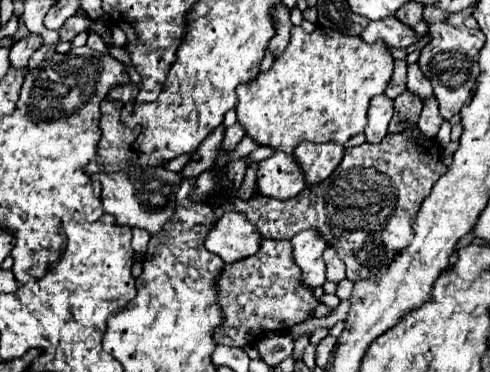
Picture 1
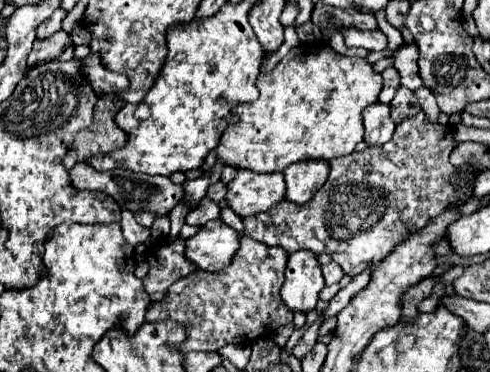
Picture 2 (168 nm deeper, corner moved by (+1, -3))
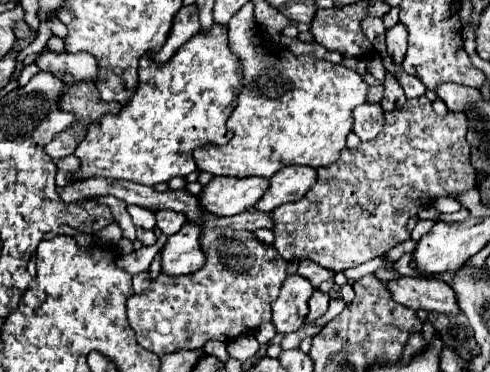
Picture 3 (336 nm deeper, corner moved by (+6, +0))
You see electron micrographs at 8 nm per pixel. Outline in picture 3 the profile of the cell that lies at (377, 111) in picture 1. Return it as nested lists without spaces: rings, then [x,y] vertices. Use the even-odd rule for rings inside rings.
[[[364,102],[362,106],[354,108],[354,134],[360,136],[360,140],[374,140],[384,128],[384,110],[380,104]]]

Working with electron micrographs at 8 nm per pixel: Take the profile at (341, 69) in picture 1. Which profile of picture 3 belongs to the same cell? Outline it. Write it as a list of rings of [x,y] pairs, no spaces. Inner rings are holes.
[[[248,2],[248,4],[244,4],[244,6],[230,18],[230,22],[228,22],[230,50],[242,60],[242,66],[244,66],[244,70],[242,70],[242,74],[244,74],[244,88],[242,88],[242,92],[238,94],[238,100],[236,100],[238,104],[236,104],[234,112],[232,112],[230,118],[228,118],[228,128],[234,132],[234,136],[232,136],[232,140],[230,140],[226,146],[210,144],[210,146],[196,148],[192,154],[194,154],[194,160],[196,160],[198,168],[204,170],[204,172],[210,172],[210,174],[214,174],[214,176],[264,176],[264,178],[270,178],[270,176],[272,176],[274,172],[278,172],[280,168],[292,166],[292,164],[304,164],[304,166],[312,166],[312,168],[320,168],[320,166],[330,166],[330,164],[334,164],[334,162],[338,160],[342,148],[346,146],[346,136],[348,136],[348,134],[352,132],[352,128],[354,128],[352,110],[354,110],[356,106],[360,106],[362,102],[366,102],[368,84],[362,80],[362,76],[360,76],[358,72],[354,72],[354,70],[350,70],[350,68],[346,68],[346,66],[342,66],[342,64],[332,64],[332,62],[318,60],[318,58],[306,56],[306,54],[296,56],[296,54],[292,54],[288,48],[274,46],[274,44],[262,46],[262,44],[258,42],[258,32],[256,32],[256,28],[252,26],[252,12],[254,12],[254,4]]]

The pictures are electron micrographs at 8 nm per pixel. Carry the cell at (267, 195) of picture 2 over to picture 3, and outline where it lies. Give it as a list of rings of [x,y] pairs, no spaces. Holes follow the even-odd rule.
[[[218,176],[204,186],[204,192],[198,196],[200,204],[214,212],[216,216],[234,216],[256,204],[258,198],[270,188],[268,178],[232,178]]]

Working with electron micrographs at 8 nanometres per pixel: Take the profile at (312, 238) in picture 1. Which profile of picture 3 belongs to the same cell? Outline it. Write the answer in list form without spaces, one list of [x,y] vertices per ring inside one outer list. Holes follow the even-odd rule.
[[[292,272],[282,282],[280,294],[272,304],[272,324],[278,332],[296,332],[306,314],[308,314],[308,300],[314,292],[314,286],[310,280],[300,276],[298,272]]]

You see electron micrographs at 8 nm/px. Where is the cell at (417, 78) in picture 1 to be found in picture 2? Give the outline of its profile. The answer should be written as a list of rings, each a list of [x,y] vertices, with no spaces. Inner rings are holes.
[[[407,43],[393,53],[393,67],[401,75],[403,87],[417,91],[423,85],[423,81],[417,75],[417,47],[415,47],[415,43]]]

